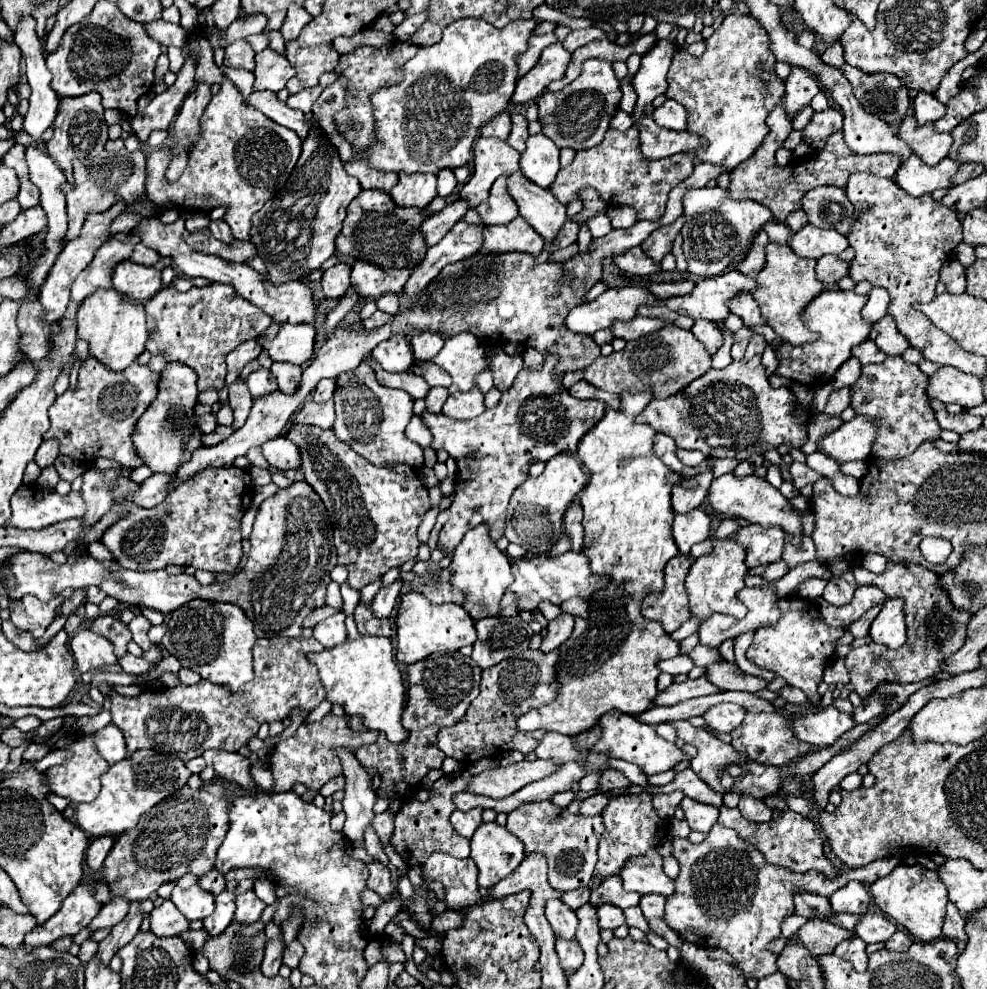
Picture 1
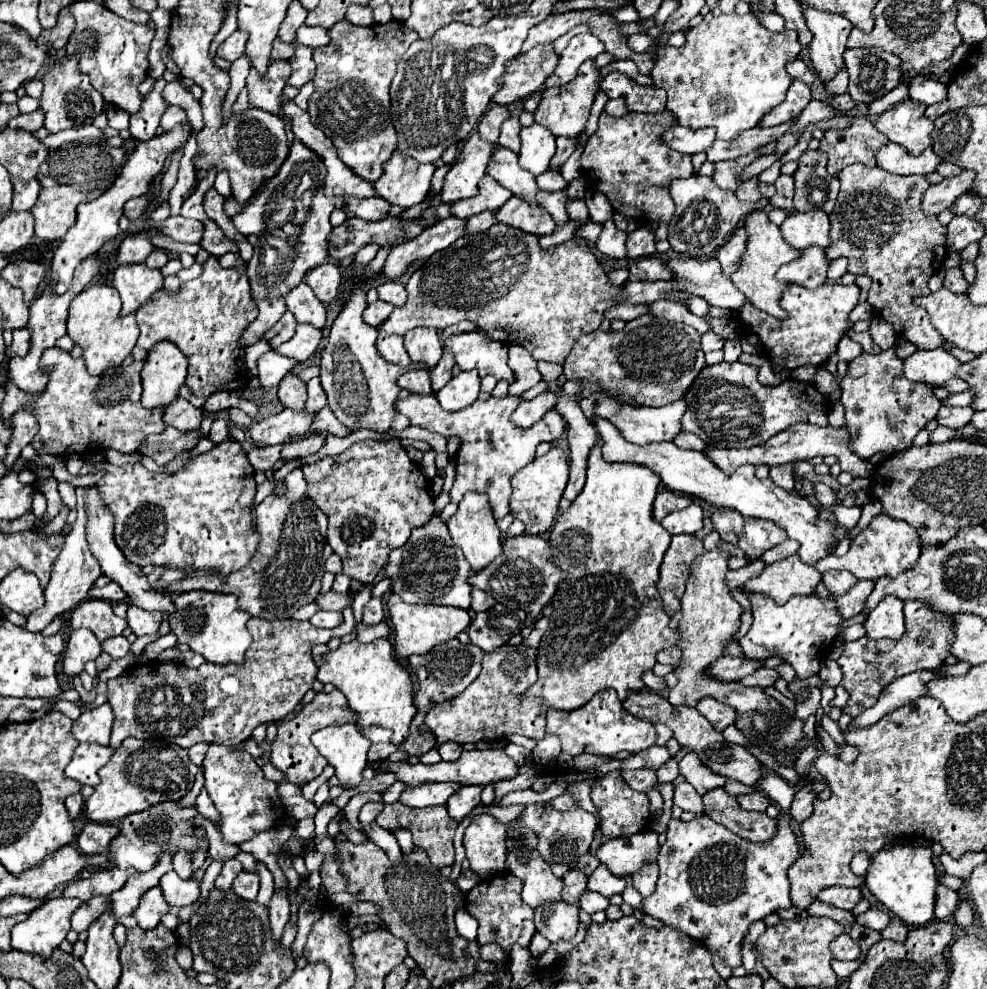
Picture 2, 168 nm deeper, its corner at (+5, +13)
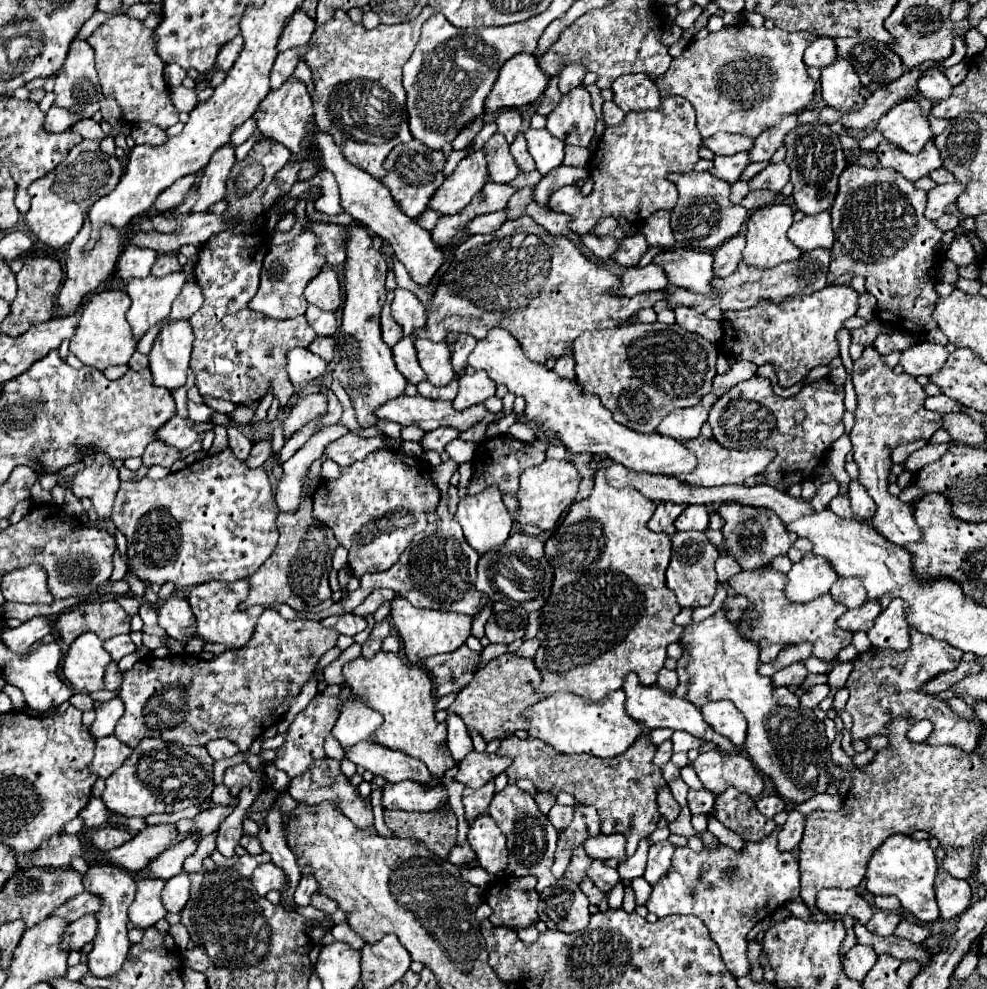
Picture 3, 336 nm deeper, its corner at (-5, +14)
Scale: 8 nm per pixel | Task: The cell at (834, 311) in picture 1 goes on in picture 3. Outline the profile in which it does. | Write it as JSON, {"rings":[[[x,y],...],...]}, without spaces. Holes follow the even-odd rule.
{"rings":[[[828,285],[818,293],[812,295],[794,295],[786,297],[782,303],[772,303],[770,299],[758,301],[758,305],[750,309],[740,309],[740,311],[724,311],[722,315],[722,349],[724,353],[732,355],[736,359],[748,359],[756,365],[762,363],[772,363],[778,375],[778,383],[782,387],[790,387],[798,383],[800,379],[806,377],[806,373],[818,365],[828,365],[834,357],[840,355],[838,351],[838,331],[844,327],[844,321],[856,315],[858,311],[858,293],[848,287],[848,285]]]}

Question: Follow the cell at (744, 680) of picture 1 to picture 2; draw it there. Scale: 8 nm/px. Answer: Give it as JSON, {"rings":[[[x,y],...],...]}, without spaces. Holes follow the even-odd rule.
{"rings":[[[760,668],[756,670],[752,676],[746,676],[742,678],[742,684],[746,686],[760,686],[760,688],[768,688],[768,686],[774,686],[774,682],[780,678],[780,674],[776,670],[770,670],[770,668]]]}

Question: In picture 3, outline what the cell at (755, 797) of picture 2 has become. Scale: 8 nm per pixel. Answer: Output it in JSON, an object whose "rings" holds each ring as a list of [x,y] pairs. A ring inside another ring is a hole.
{"rings":[[[770,795],[770,797],[758,797],[756,799],[756,807],[762,815],[766,817],[774,817],[776,813],[780,813],[784,809],[784,801],[776,795]]]}

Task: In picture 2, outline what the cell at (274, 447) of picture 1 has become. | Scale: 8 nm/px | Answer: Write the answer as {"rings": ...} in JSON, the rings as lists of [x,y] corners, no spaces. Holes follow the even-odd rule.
{"rings":[[[308,434],[302,442],[286,444],[284,450],[282,450],[282,458],[296,458],[296,456],[310,456],[310,454],[316,454],[324,444],[326,444],[326,436]]]}

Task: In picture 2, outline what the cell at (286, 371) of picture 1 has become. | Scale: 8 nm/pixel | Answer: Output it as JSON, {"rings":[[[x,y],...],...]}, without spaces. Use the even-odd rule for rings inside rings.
{"rings":[[[288,374],[278,388],[278,400],[284,408],[292,408],[292,410],[304,410],[304,402],[306,402],[306,384],[300,382],[300,378],[296,374]]]}

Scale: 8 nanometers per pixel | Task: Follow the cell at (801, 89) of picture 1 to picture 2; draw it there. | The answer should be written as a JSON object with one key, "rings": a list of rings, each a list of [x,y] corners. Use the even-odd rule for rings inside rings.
{"rings":[[[794,80],[788,94],[786,94],[786,100],[782,104],[778,104],[776,108],[772,108],[762,120],[760,120],[760,128],[770,128],[770,126],[778,126],[778,124],[784,124],[792,118],[796,118],[804,108],[806,104],[810,102],[810,88],[800,82],[800,80]]]}

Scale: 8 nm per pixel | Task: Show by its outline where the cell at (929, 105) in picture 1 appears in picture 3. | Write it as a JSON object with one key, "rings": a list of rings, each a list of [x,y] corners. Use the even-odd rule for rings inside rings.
{"rings":[[[928,69],[918,79],[918,95],[926,97],[928,101],[944,101],[952,95],[952,83],[946,79],[942,71]]]}

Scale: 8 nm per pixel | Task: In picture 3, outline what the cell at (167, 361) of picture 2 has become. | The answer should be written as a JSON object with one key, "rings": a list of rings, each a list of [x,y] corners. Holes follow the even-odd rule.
{"rings":[[[172,321],[158,333],[148,353],[152,383],[164,389],[176,389],[186,383],[190,369],[190,351],[194,333],[188,321]]]}

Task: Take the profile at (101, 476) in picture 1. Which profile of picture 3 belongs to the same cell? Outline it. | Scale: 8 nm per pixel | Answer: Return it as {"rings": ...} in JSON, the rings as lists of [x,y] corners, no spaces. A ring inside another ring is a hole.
{"rings":[[[38,615],[38,617],[32,617],[30,621],[22,623],[16,629],[4,631],[4,641],[14,653],[24,653],[26,647],[40,641],[50,631],[52,631],[52,619]]]}

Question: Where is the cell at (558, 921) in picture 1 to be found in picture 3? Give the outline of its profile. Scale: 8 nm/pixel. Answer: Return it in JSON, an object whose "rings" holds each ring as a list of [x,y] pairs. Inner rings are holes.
{"rings":[[[506,785],[504,791],[494,795],[488,811],[508,839],[508,853],[510,853],[508,873],[518,875],[518,877],[534,875],[538,879],[538,885],[536,885],[538,893],[552,887],[556,883],[556,877],[550,873],[550,867],[554,861],[558,831],[550,825],[550,819],[538,811],[532,795],[528,795],[516,785]]]}

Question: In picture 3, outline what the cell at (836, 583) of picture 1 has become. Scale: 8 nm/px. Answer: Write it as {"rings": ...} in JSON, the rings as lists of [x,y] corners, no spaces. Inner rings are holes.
{"rings":[[[838,577],[838,581],[830,589],[832,597],[842,605],[854,609],[866,601],[866,589],[860,579],[856,577]]]}

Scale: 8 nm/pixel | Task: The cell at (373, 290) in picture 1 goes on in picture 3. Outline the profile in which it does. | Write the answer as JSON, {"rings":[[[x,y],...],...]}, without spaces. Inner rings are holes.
{"rings":[[[496,211],[496,213],[492,213],[492,215],[480,215],[480,217],[472,219],[472,221],[468,221],[466,227],[464,227],[464,231],[470,233],[470,235],[476,235],[476,233],[492,233],[492,231],[496,231],[504,221],[506,221],[504,211]]]}

